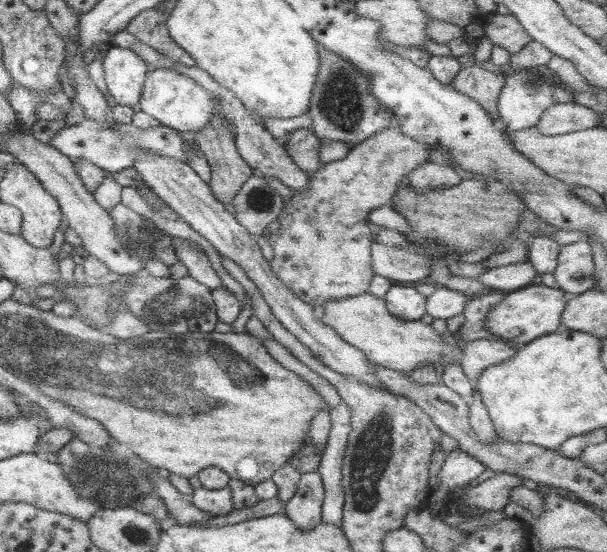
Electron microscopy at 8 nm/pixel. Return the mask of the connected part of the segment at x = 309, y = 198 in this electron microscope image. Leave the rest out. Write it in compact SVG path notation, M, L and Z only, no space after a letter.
M397 123L366 140L354 145L343 159L322 163L321 167L309 176L307 190L293 192L290 201L284 200L284 209L268 239L274 256L268 266L296 298L300 298L318 310L332 300L342 300L369 293L372 277L375 275L371 262L372 236L368 216L372 210L390 205L402 177L416 170L416 167L429 160L434 147L428 143L408 138Z

